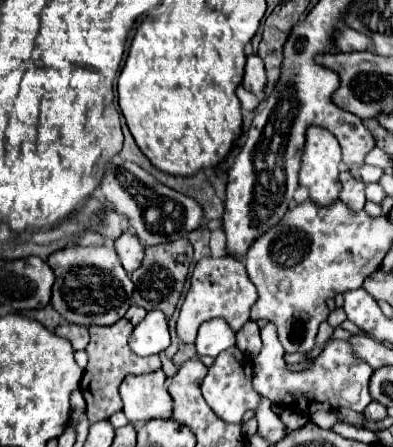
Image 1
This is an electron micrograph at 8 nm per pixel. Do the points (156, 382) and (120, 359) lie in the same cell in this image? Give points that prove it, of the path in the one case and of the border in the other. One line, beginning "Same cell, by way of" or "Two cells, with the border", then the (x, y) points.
Two cells, with the border (122, 410), (123, 402), (121, 399), (119, 389), (121, 383), (126, 379), (126, 376), (149, 374), (161, 369)

